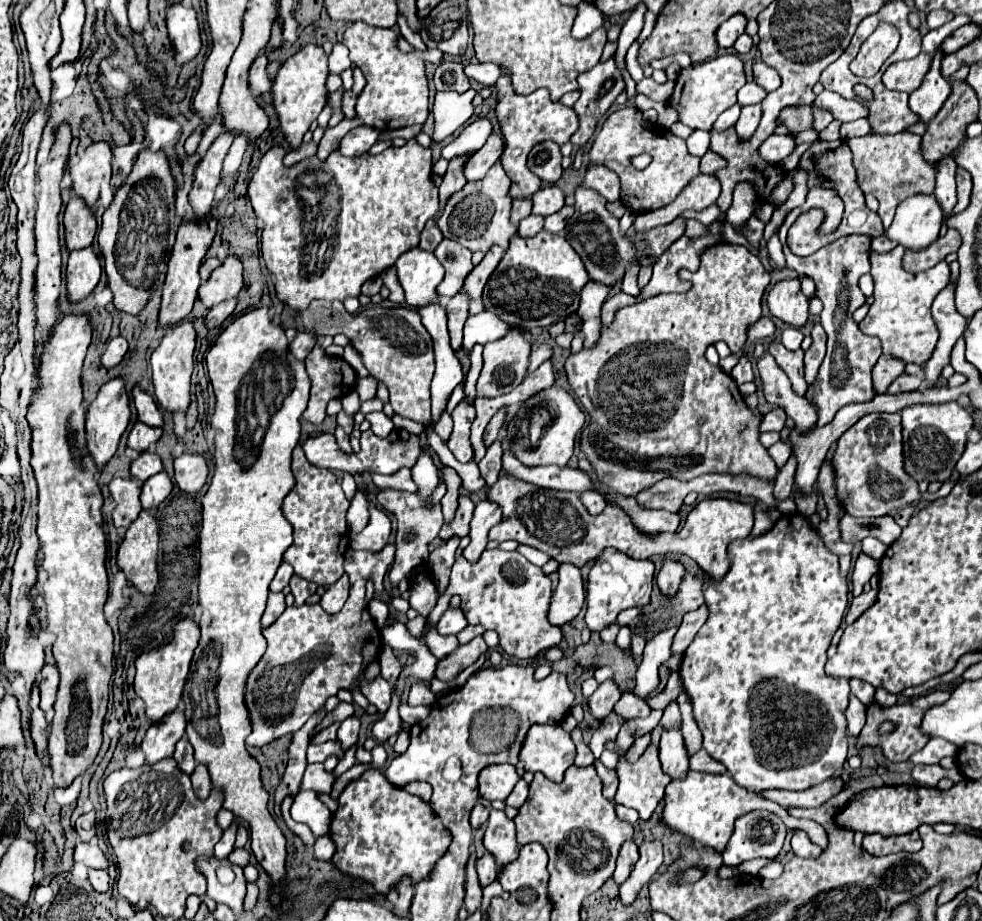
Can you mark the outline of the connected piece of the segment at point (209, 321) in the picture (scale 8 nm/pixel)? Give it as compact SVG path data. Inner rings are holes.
M231 298L231 300L225 300L217 306L213 306L209 310L209 314L205 316L205 326L207 328L219 328L235 310L235 304L237 304L237 298Z

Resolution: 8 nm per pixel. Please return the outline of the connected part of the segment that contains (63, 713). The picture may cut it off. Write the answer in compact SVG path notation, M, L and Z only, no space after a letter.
M63 314L57 326L51 332L49 344L41 352L39 374L37 374L37 396L29 406L29 426L33 430L33 458L31 466L39 486L39 524L37 534L41 540L41 550L45 554L41 562L41 570L47 574L43 584L43 596L47 606L47 630L55 634L53 656L61 674L59 692L55 700L55 716L51 722L51 732L47 740L49 752L49 772L55 788L67 788L71 782L83 774L95 760L101 738L103 738L103 722L107 714L107 698L109 698L109 682L113 676L113 632L103 616L103 604L107 600L107 570L105 570L105 534L103 534L103 518L101 506L103 498L99 486L95 482L95 474L99 468L91 460L85 448L85 408L81 394L81 366L91 342L91 326L87 316L71 316Z

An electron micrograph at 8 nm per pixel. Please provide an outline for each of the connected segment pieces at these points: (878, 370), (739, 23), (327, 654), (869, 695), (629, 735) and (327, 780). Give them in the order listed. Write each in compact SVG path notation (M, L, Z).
M881 356L873 368L873 388L877 394L885 394L889 384L903 374L905 364L891 356Z
M733 14L727 22L723 22L723 26L719 26L719 30L715 32L719 48L731 48L735 40L745 32L745 24L747 18L743 14Z
M357 580L351 586L351 594L343 606L341 612L337 614L327 614L319 604L303 604L303 606L289 606L285 612L269 626L263 630L263 636L267 638L269 646L255 670L251 672L247 680L247 694L245 702L251 714L251 724L253 730L247 736L247 746L265 746L285 734L297 732L307 718L319 710L329 696L335 696L339 688L349 688L355 678L361 678L361 692L367 696L367 700L377 706L379 714L385 714L389 704L391 704L391 688L389 684L379 676L373 682L363 680L363 670L371 660L377 658L381 650L381 636L377 626L373 624L369 612L367 612L367 602L365 602L365 580Z
M851 680L851 694L855 694L865 706L867 702L873 700L873 694L875 694L875 688L869 686L867 682L861 682L861 680Z
M652 710L647 718L634 718L624 722L617 734L617 748L619 750L629 750L635 740L643 734L651 733L659 724L663 710Z
M313 763L305 769L305 776L301 782L301 790L315 790L315 792L327 792L331 790L335 778L325 770L323 763Z

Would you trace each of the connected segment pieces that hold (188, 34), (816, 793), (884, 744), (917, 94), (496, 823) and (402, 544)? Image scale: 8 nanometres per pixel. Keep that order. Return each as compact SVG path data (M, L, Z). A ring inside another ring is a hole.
M173 4L167 10L167 28L169 38L175 50L175 64L187 64L191 58L199 54L201 34L193 8L183 4Z
M829 778L827 782L813 786L811 790L803 792L787 792L787 790L761 790L757 794L763 794L763 798L777 802L785 808L819 808L831 798L835 798L841 790L845 790L847 784L841 778Z
M933 690L931 694L925 694L925 696L919 696L917 700L913 700L911 704L895 704L887 710L881 710L875 702L869 704L867 708L867 724L863 728L863 732L859 734L857 738L857 746L881 746L883 748L883 754L893 760L893 762L905 762L909 760L909 756L913 756L915 752L919 752L925 744L927 744L927 736L921 734L919 730L919 724L921 724L921 718L923 714L935 706L935 704L941 704L949 698L949 690ZM883 720L891 720L895 724L895 730L887 736L879 736L877 734L877 726L883 722Z
M937 50L921 86L909 96L909 108L919 114L923 122L929 122L951 94L951 84L941 74L941 60L943 52Z
M491 810L483 844L495 856L499 868L517 858L519 846L515 842L515 824L505 816L505 812Z
M441 482L437 486L437 490L433 492L433 506L423 506L419 496L413 494L413 492L397 492L397 490L381 490L377 500L379 504L395 514L397 518L397 534L395 534L395 542L397 542L397 552L395 552L395 562L391 564L391 570L387 574L389 578L389 584L391 586L397 586L401 580L407 578L407 574L419 564L419 562L425 562L427 556L429 556L429 542L439 534L441 526L443 526L443 514L439 512L439 502L441 498L445 496L445 484Z

